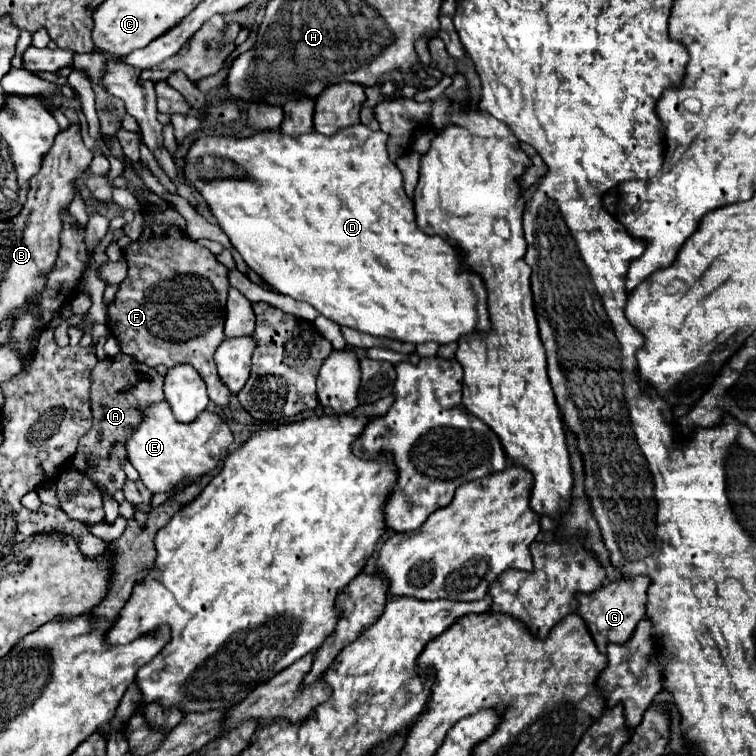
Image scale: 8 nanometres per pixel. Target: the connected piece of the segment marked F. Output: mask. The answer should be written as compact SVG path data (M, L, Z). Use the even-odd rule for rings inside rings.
M148 224L142 236L136 242L128 244L128 248L124 250L124 258L128 262L128 276L120 284L114 302L108 306L106 320L106 328L118 340L120 350L150 368L158 364L164 364L166 368L172 368L176 364L194 366L208 386L210 400L218 406L226 406L230 402L230 390L222 384L214 364L214 352L224 340L222 312L226 308L226 294L230 288L226 268L208 248L196 244L182 230L170 224Z

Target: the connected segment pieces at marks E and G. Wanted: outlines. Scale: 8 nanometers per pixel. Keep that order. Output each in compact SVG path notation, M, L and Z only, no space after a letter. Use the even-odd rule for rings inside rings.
M166 400L140 408L140 412L142 422L134 430L134 434L126 440L126 452L128 460L138 470L140 480L152 494L168 492L176 486L186 484L192 478L216 470L222 460L220 452L234 442L234 436L226 420L208 410L200 412L198 420L190 424L178 422L170 412L170 404L166 404Z
M638 576L632 580L618 578L590 594L576 596L580 600L578 614L586 620L590 634L600 652L604 652L610 642L622 644L622 642L630 640L630 634L634 634L634 628L646 614L646 588L648 586L650 586L650 580L646 580L646 576Z

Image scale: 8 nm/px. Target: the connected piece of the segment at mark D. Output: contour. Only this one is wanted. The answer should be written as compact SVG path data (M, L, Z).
M358 124L354 128L338 130L332 136L322 136L318 132L302 134L302 136L282 136L280 130L274 132L256 132L248 138L234 138L234 136L202 136L198 138L188 154L184 164L184 178L204 196L208 210L216 216L220 230L228 236L232 246L240 252L248 268L252 268L258 276L262 276L272 288L278 292L312 304L320 314L334 320L340 326L354 328L358 332L366 332L372 336L384 336L394 338L402 342L438 342L448 344L458 340L462 334L468 332L486 332L490 328L490 318L486 310L486 288L478 274L474 272L460 272L460 258L456 250L438 236L428 236L416 228L416 216L414 216L414 202L404 192L402 186L402 174L396 168L396 164L388 158L386 152L386 134L374 132L364 124Z

